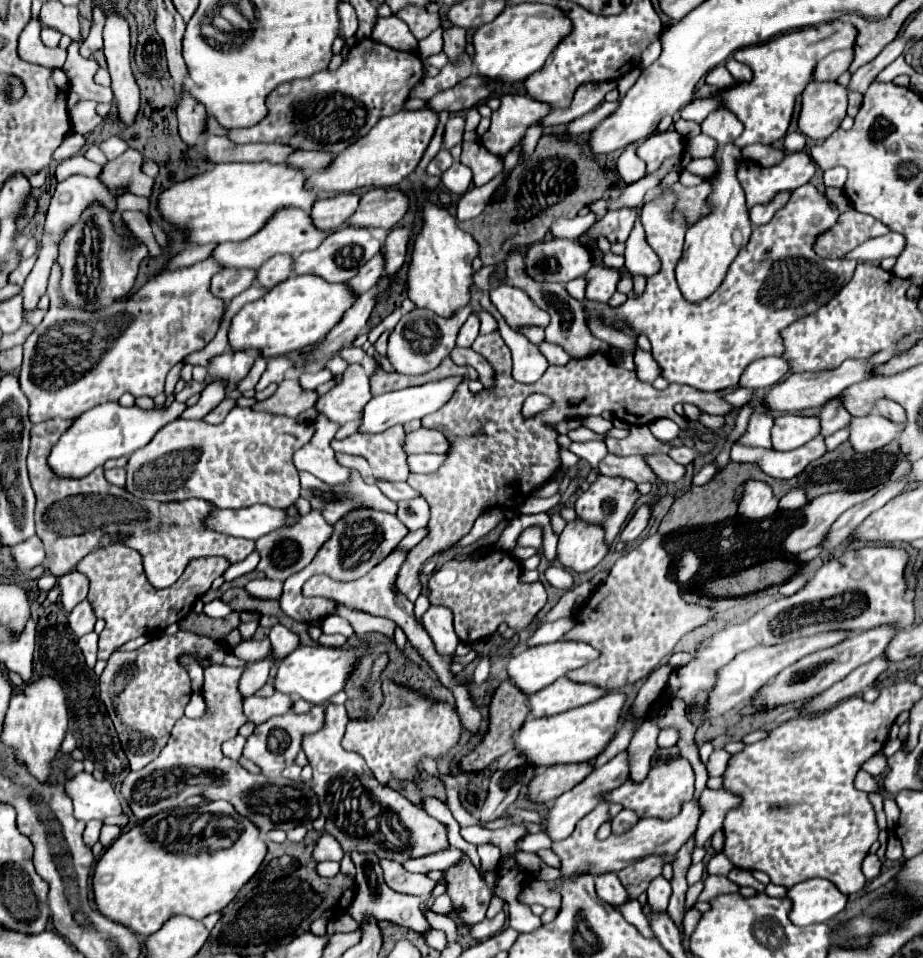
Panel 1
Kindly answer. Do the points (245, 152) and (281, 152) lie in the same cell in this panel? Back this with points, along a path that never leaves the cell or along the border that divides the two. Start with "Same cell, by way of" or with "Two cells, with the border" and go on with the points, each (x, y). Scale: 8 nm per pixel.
Same cell, by way of (263, 148)

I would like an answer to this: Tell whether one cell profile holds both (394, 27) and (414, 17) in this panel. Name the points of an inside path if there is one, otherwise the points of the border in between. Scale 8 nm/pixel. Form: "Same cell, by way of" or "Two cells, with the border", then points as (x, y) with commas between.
Two cells, with the border (396, 15), (408, 25), (414, 38), (419, 39)

